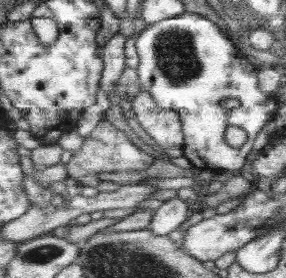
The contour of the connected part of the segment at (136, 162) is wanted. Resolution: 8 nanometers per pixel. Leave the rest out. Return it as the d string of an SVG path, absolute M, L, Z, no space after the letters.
M102 119L94 130L84 138L81 148L72 154L66 167L69 177L78 180L84 186L90 185L90 187L96 187L99 193L112 192L116 191L121 184L100 180L97 176L98 173L142 171L150 167L152 158L142 149L138 149L128 139L126 132L116 128L108 120Z

